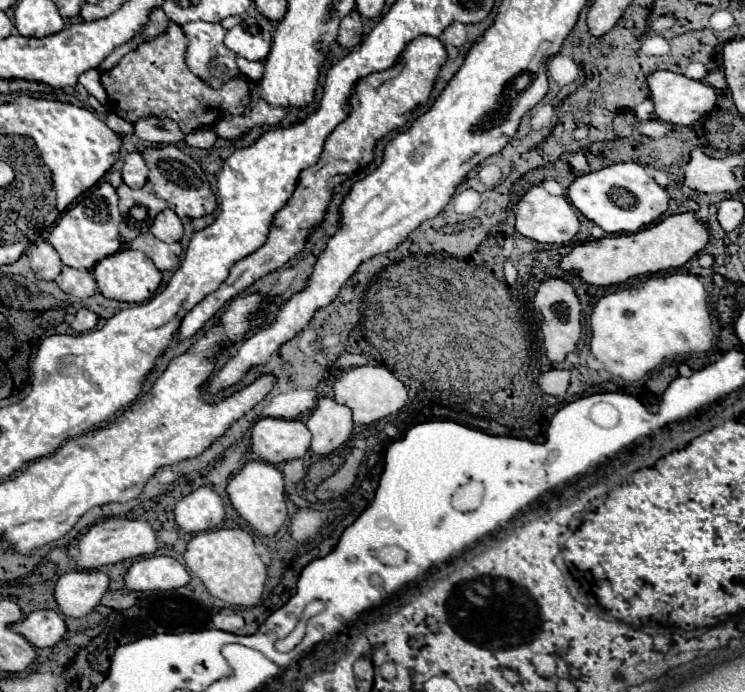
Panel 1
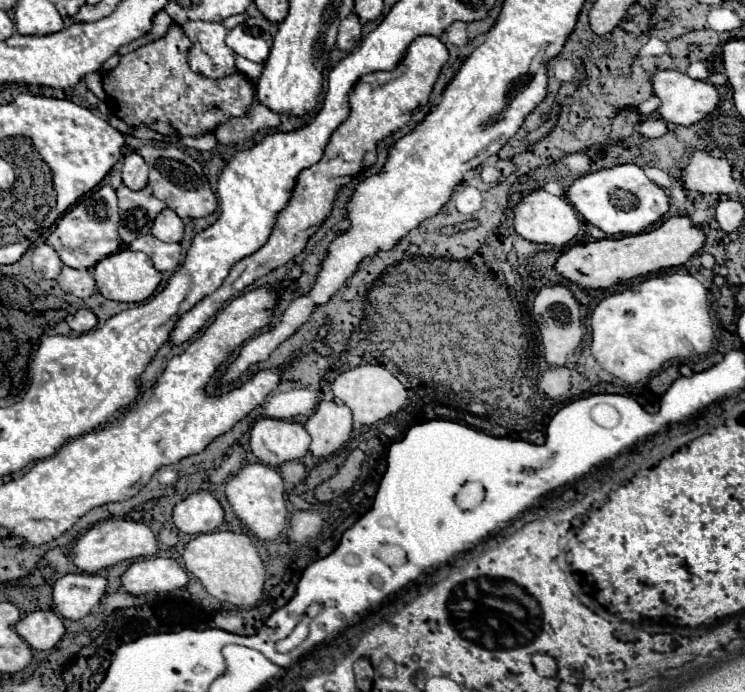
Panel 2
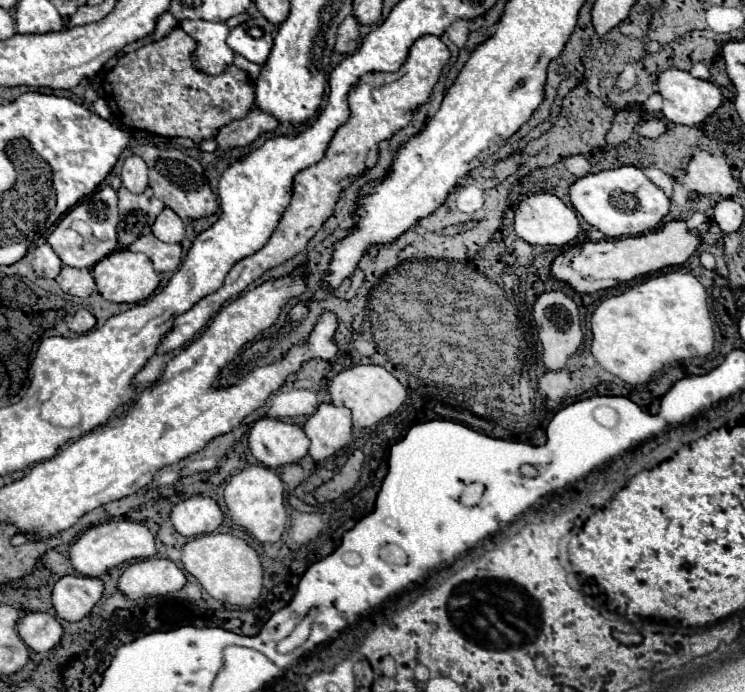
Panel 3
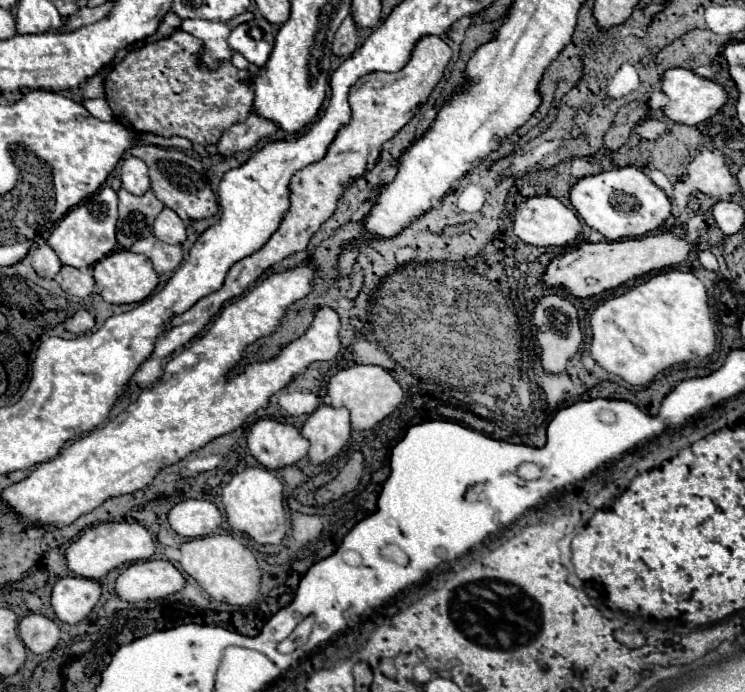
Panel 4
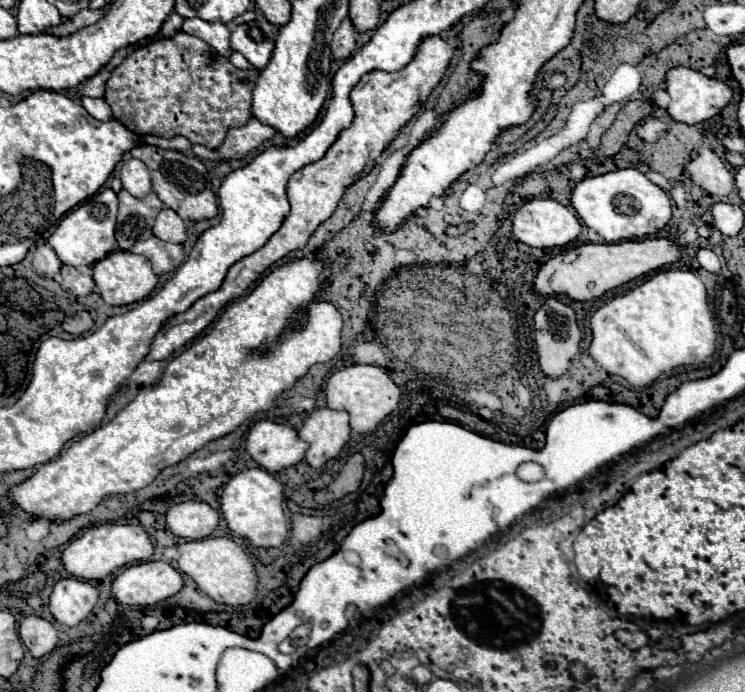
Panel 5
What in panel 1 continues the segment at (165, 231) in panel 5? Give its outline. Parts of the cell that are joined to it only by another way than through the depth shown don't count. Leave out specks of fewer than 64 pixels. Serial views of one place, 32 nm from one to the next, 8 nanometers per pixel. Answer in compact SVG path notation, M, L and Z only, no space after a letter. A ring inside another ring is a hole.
M166 208L154 218L154 222L150 226L150 232L162 242L180 242L182 234L184 234L184 228L182 228L180 218L170 208Z

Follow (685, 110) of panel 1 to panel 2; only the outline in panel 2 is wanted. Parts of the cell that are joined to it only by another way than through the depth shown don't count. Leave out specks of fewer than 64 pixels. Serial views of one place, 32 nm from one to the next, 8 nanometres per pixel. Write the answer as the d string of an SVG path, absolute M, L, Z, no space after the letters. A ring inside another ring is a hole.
M662 70L652 76L652 90L660 98L660 108L658 114L666 122L680 124L680 126L690 126L698 120L702 120L706 114L710 114L716 104L718 104L718 90L710 82L694 80L682 72L676 70Z

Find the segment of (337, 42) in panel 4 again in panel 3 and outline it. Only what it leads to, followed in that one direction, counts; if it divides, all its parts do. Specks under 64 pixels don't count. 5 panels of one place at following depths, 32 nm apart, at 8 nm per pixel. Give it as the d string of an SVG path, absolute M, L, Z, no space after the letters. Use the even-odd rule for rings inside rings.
M346 16L344 22L338 28L338 36L336 36L336 52L342 54L352 54L360 44L360 22L356 20L356 16Z

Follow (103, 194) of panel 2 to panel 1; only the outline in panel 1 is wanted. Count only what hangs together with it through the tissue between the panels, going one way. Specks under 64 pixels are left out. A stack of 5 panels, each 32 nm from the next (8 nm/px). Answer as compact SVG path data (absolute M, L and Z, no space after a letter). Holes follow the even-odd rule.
M102 182L76 198L76 202L58 218L54 230L48 236L48 242L56 248L66 266L92 270L96 262L116 254L122 248L122 238L118 232L120 220L122 216L118 210L116 188L110 182Z

